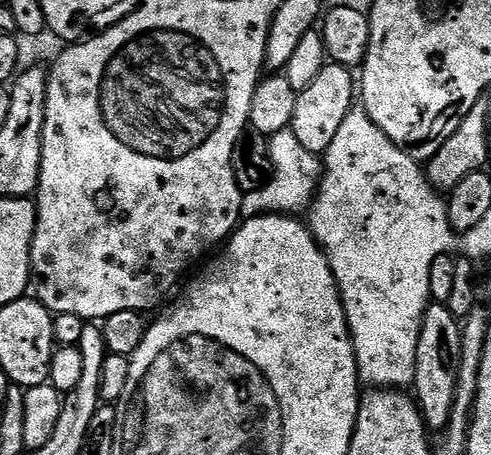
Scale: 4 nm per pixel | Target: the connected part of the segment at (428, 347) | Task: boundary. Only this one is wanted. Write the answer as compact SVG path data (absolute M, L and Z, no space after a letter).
M431 302L422 314L422 328L414 354L414 382L412 395L431 432L441 432L450 420L458 384L458 357L462 353L462 328L445 303Z

